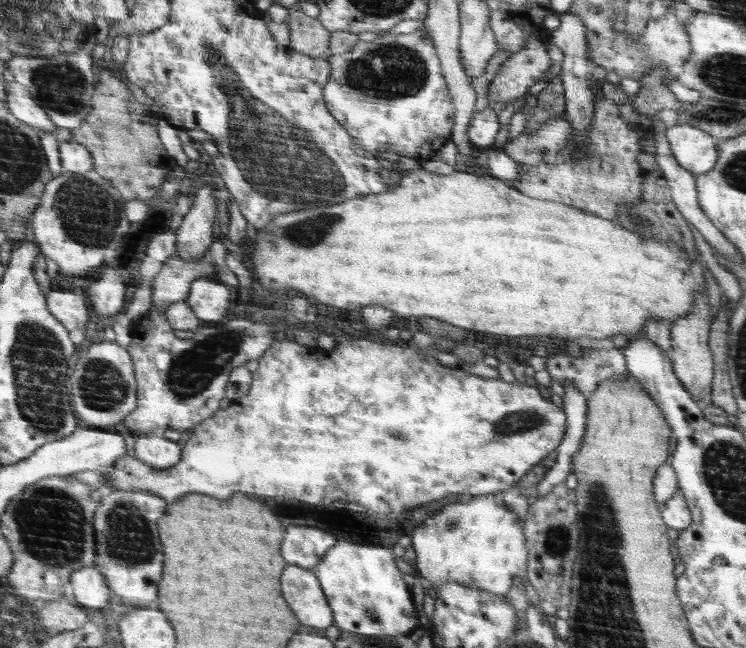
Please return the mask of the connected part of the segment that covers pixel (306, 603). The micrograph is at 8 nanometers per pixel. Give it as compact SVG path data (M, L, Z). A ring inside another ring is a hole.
M288 566L288 572L284 572L284 598L296 608L296 616L304 626L324 630L335 624L330 601L311 570Z

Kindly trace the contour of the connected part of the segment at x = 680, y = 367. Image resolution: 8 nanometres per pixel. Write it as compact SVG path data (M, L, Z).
M700 292L695 293L695 306L691 314L683 319L674 320L670 328L670 340L672 348L667 351L667 356L675 368L675 374L679 381L688 389L691 396L696 398L708 398L712 392L712 354L708 348L708 330L710 330L710 314L708 314L708 302L702 298Z

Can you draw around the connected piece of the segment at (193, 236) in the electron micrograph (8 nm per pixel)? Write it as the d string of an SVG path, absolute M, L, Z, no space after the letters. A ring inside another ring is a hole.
M204 184L200 188L191 190L194 206L183 216L182 224L176 234L176 252L184 261L200 259L208 246L212 244L214 236L214 218L216 216L216 200L212 190L213 184Z

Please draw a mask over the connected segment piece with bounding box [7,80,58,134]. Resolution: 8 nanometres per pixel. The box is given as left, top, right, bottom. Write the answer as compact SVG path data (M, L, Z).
M17 80L10 81L8 82L7 89L10 110L20 120L43 132L50 132L52 134L58 132L58 125L52 121L48 111L40 106L40 103L30 94L30 90L24 84Z

